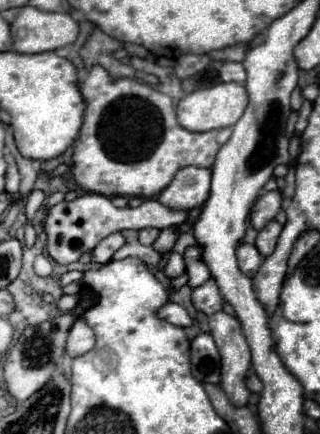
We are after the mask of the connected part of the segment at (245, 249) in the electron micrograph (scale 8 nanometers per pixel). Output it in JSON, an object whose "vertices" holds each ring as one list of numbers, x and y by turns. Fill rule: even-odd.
{"vertices":[[239,245,237,249,237,257,239,257,239,269,247,275,247,277,253,277,259,269,259,265,263,263,263,257,259,255,257,247,255,245]]}

